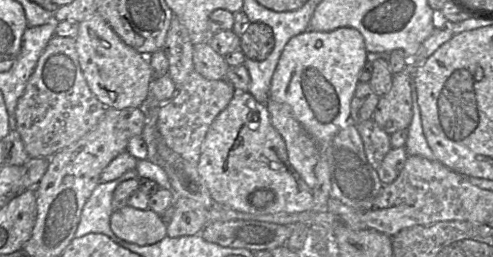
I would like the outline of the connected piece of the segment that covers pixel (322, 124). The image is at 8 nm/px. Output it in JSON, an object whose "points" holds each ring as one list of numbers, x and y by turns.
{"points":[[340,27,328,32,307,30,288,41,273,74,269,99,287,104,293,116,320,148,321,155,314,168,316,184,312,189,312,212,327,211,327,203,331,197,332,185,325,150,338,131,350,123,351,101,360,81,359,75,368,61,367,54,363,35,353,27]]}

